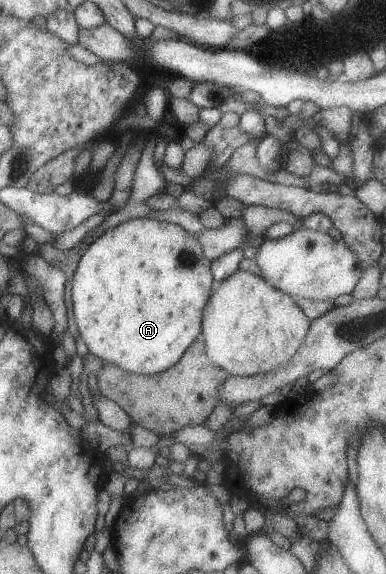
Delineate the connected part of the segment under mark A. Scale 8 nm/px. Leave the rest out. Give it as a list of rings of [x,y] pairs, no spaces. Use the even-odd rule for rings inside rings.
[[[137,217],[108,229],[84,250],[74,272],[76,275],[74,296],[72,296],[74,298],[74,310],[76,310],[78,324],[80,324],[80,334],[86,340],[86,344],[90,346],[90,352],[96,354],[98,358],[102,358],[105,363],[116,364],[120,368],[144,376],[160,374],[160,372],[172,368],[174,364],[178,364],[186,350],[194,342],[200,340],[200,336],[203,334],[204,311],[217,287],[210,266],[212,266],[212,262],[206,256],[198,235],[184,230],[182,226],[151,218]]]

